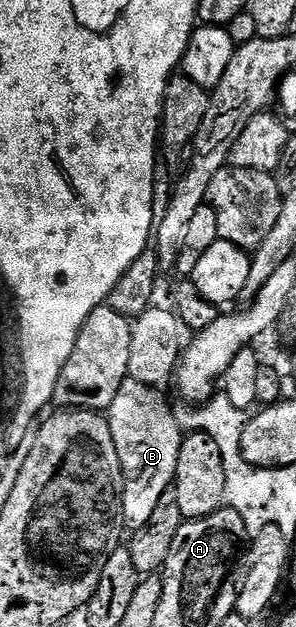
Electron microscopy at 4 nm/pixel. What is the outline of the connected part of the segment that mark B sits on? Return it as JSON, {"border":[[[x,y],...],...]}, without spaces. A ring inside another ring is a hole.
{"border":[[[127,377],[120,385],[116,401],[112,401],[108,412],[112,441],[116,441],[116,453],[122,466],[122,518],[131,532],[139,531],[144,525],[148,525],[160,497],[164,497],[164,493],[173,488],[176,465],[180,461],[184,432],[177,424],[172,403],[169,403],[162,393],[157,387],[144,385],[144,381]]]}

